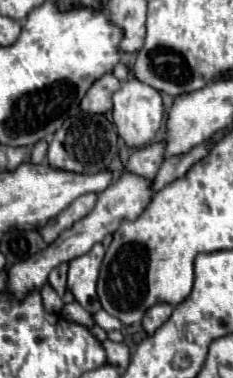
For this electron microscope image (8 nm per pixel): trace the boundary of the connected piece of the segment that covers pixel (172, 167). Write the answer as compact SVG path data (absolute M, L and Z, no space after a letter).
M204 143L204 145L194 147L194 149L192 149L190 153L186 153L186 155L176 155L176 157L166 159L166 161L160 165L156 177L152 179L152 189L154 189L154 191L160 191L162 187L166 187L168 183L172 183L174 179L180 179L196 161L200 161L200 159L208 153L208 149L210 149L210 143Z

